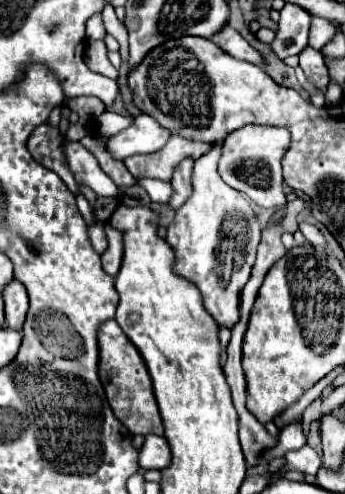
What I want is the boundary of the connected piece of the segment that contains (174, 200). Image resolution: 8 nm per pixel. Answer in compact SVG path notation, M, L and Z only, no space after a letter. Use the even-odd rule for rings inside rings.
M185 160L173 172L173 180L171 180L173 194L171 194L169 202L167 202L173 210L177 210L191 196L191 170L193 170L193 162Z

